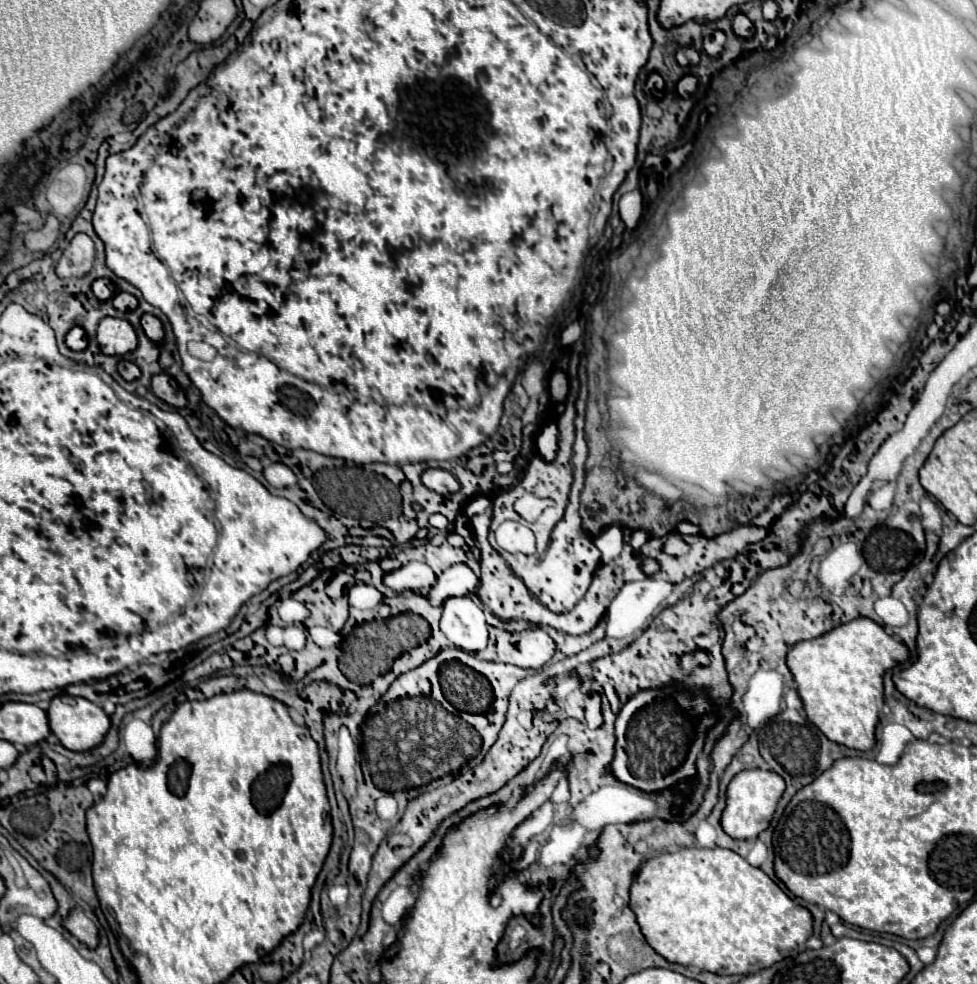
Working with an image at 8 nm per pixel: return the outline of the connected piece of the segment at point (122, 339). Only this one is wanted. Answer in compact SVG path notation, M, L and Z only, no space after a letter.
M103 318L97 330L99 348L107 356L123 356L137 348L137 334L127 320Z

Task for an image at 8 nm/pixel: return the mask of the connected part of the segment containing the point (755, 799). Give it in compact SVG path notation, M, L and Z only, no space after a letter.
M759 768L739 772L727 788L727 808L721 818L723 830L737 840L749 840L749 838L755 840L763 830L769 828L783 792L785 792L785 780L779 774Z

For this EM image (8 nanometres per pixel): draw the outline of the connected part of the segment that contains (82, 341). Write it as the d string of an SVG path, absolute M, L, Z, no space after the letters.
M79 326L71 328L69 334L67 334L65 344L67 344L71 350L77 350L77 352L79 352L79 350L85 350L85 348L87 348L87 334L85 334L85 330L79 328Z

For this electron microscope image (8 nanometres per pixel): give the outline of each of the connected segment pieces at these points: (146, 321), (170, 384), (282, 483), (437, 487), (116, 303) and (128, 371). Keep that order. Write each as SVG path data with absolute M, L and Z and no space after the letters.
M146 313L141 317L140 324L146 336L155 344L161 345L164 340L164 332L158 318Z
M163 372L157 374L157 376L153 376L151 388L153 388L153 392L155 392L157 398L161 398L163 402L167 402L167 404L171 404L175 408L183 408L187 404L185 390L181 386L177 386L171 376L167 376Z
M269 464L265 468L265 480L273 486L273 488L289 488L297 484L297 476L293 474L293 470L285 464Z
M427 468L423 472L423 476L421 476L421 482L427 488L431 488L431 490L435 490L439 494L451 494L451 492L457 492L459 490L457 478L451 472L441 470L441 468L435 468L435 470L433 468Z
M121 291L112 298L112 304L119 311L127 312L137 308L138 300L133 295Z
M127 358L119 360L117 368L119 368L121 378L123 378L123 380L127 380L127 382L133 382L133 380L137 380L137 378L141 376L141 370L139 370L131 360L127 360Z

